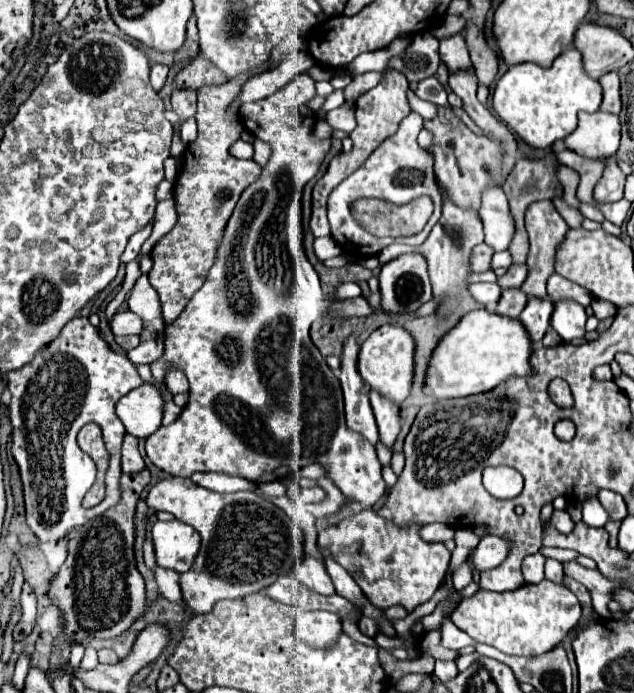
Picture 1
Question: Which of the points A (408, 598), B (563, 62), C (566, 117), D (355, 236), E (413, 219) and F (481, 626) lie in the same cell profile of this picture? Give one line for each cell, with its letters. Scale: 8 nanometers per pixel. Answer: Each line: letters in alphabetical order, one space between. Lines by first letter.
A
B C
D
E
F

